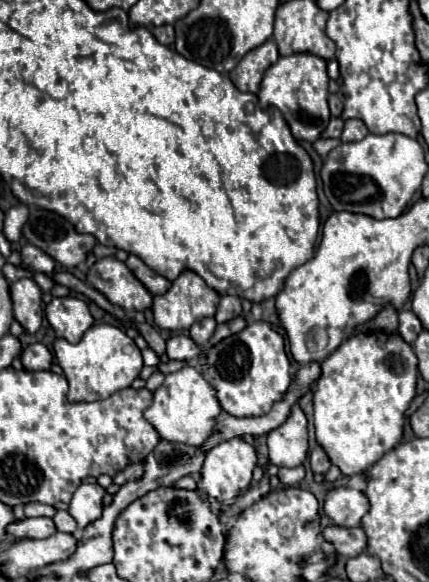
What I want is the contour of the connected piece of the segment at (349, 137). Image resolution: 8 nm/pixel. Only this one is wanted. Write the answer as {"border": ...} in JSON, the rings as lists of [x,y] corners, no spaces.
{"border":[[[347,119],[345,121],[345,129],[341,135],[341,141],[359,141],[367,135],[367,125],[361,119]]]}

